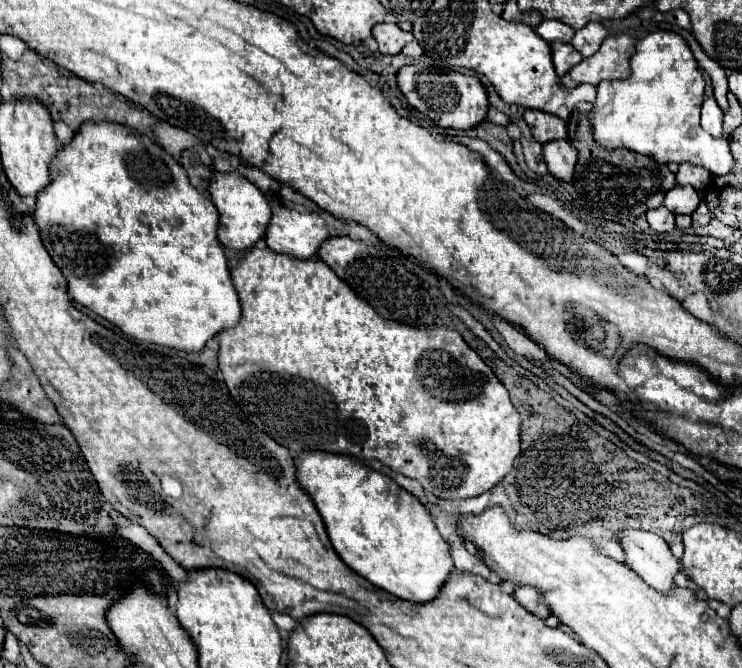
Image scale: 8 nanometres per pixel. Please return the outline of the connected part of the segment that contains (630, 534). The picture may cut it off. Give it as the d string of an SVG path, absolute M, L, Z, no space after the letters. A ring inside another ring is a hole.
M626 530L620 544L630 568L646 584L664 594L676 588L674 576L682 570L682 564L672 556L668 544L660 536L644 530Z

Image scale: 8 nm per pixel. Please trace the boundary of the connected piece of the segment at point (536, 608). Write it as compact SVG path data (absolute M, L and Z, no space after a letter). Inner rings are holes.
M518 586L516 592L514 592L514 598L516 598L524 608L528 608L532 614L538 614L540 618L548 618L548 616L550 616L548 604L546 604L544 598L540 596L538 588L534 588L534 586Z

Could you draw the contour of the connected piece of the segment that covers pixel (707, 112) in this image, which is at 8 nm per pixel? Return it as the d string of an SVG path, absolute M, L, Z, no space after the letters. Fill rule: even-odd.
M706 98L702 104L702 128L714 138L722 136L722 110L714 98Z

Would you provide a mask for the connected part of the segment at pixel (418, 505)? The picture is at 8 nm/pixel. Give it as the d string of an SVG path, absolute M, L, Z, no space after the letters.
M306 450L294 458L294 464L298 468L296 480L300 488L312 498L316 510L320 512L334 550L354 572L358 572L378 588L402 600L408 602L434 600L436 592L440 592L448 574L452 574L454 564L448 542L440 536L428 508L416 496L400 488L390 476L376 472L364 462L358 462L344 454Z

